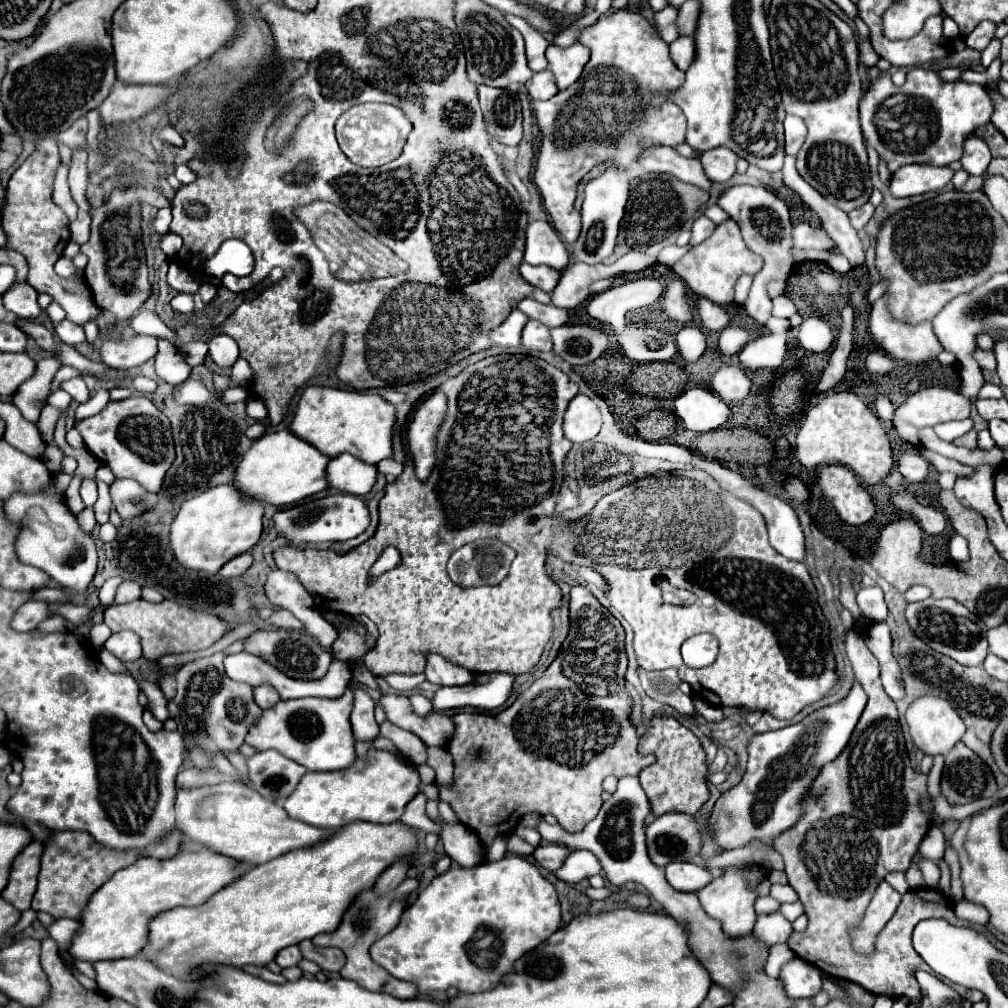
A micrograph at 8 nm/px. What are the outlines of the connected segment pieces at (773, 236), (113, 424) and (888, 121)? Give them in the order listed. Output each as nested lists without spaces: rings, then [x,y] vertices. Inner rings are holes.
[[[737,185],[729,187],[717,201],[721,209],[729,213],[729,217],[739,225],[741,235],[747,247],[765,259],[765,275],[767,279],[787,279],[781,273],[789,273],[795,265],[793,261],[793,221],[789,215],[789,207],[783,199],[779,199],[767,187],[753,187],[753,185]]]
[[[149,399],[109,401],[101,413],[75,421],[75,429],[81,433],[87,449],[101,463],[109,465],[115,477],[133,479],[143,489],[157,493],[167,467],[175,460],[175,450],[172,435],[164,435],[165,451],[153,450],[153,427],[169,427],[169,419]]]
[[[869,67],[867,77],[869,77],[869,85],[865,89],[865,95],[859,101],[861,129],[863,129],[865,143],[877,151],[879,159],[887,163],[891,173],[895,173],[899,167],[909,163],[927,163],[927,165],[943,167],[961,159],[967,137],[971,137],[979,127],[983,127],[995,111],[993,99],[983,85],[965,83],[965,81],[943,81],[933,69],[923,69],[923,67],[911,69],[907,73],[905,85],[901,87],[893,85],[891,77],[887,73],[881,73],[877,67]]]

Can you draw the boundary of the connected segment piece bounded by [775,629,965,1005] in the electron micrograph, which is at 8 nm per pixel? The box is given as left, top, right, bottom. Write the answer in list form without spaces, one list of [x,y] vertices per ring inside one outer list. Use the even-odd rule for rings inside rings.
[[[849,629],[845,651],[855,679],[867,691],[867,707],[843,755],[823,767],[819,779],[815,779],[813,791],[805,799],[803,819],[775,839],[775,851],[785,861],[789,885],[797,891],[809,917],[807,929],[793,931],[787,947],[827,975],[859,983],[875,995],[903,997],[909,1003],[921,1005],[921,991],[913,973],[917,969],[929,971],[929,965],[913,949],[911,935],[915,925],[929,917],[943,917],[953,925],[965,925],[953,913],[947,895],[927,887],[907,891],[895,915],[877,935],[873,953],[861,955],[851,945],[851,929],[861,923],[877,885],[887,873],[909,869],[911,857],[919,851],[931,823],[929,815],[919,807],[919,801],[927,797],[927,777],[909,765],[895,701],[881,687],[879,661],[859,637],[859,633]]]

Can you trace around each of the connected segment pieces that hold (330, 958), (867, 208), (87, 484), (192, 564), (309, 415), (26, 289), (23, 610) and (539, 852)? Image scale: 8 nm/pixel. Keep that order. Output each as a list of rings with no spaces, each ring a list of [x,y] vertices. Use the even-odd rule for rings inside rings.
[[[301,941],[299,949],[305,959],[317,963],[321,971],[339,971],[345,965],[345,955],[337,947],[315,947],[311,941]],[[343,955],[343,957],[341,957]],[[343,959],[343,965],[341,965]]]
[[[865,203],[865,205],[861,205],[859,209],[851,211],[851,213],[849,213],[851,225],[853,225],[857,231],[859,231],[859,229],[863,229],[863,227],[865,227],[865,223],[873,217],[873,211],[875,211],[875,207],[873,207],[871,203]]]
[[[83,479],[83,483],[81,483],[81,497],[83,497],[85,507],[93,507],[95,505],[95,501],[97,501],[97,485],[95,485],[95,481]]]
[[[219,485],[181,505],[169,529],[169,547],[181,567],[215,575],[229,559],[249,551],[259,541],[261,531],[263,503],[245,503],[233,485]]]
[[[309,385],[303,389],[289,431],[317,447],[317,451],[329,459],[335,459],[341,453],[351,453],[369,465],[377,465],[391,457],[391,431],[395,425],[395,407],[379,395],[375,389],[359,391]]]
[[[25,281],[15,282],[3,295],[5,307],[23,319],[37,319],[43,313],[37,299],[38,292]]]
[[[27,601],[23,603],[17,611],[15,611],[15,617],[11,621],[11,627],[19,633],[25,633],[25,631],[33,631],[43,619],[47,617],[47,603],[45,601]]]
[[[549,843],[549,845],[539,845],[539,847],[535,849],[533,857],[535,857],[535,861],[537,861],[541,867],[545,867],[547,871],[555,871],[555,869],[561,867],[565,855],[569,855],[571,851],[573,851],[573,849],[569,849],[569,847],[561,847],[561,845]]]

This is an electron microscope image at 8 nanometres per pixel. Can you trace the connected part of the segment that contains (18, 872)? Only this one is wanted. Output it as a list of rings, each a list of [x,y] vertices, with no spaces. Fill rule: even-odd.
[[[31,841],[15,857],[15,863],[9,873],[9,883],[1,891],[1,897],[19,911],[31,909],[31,893],[35,893],[35,887],[37,887],[41,851],[43,851],[43,845],[39,841]]]

